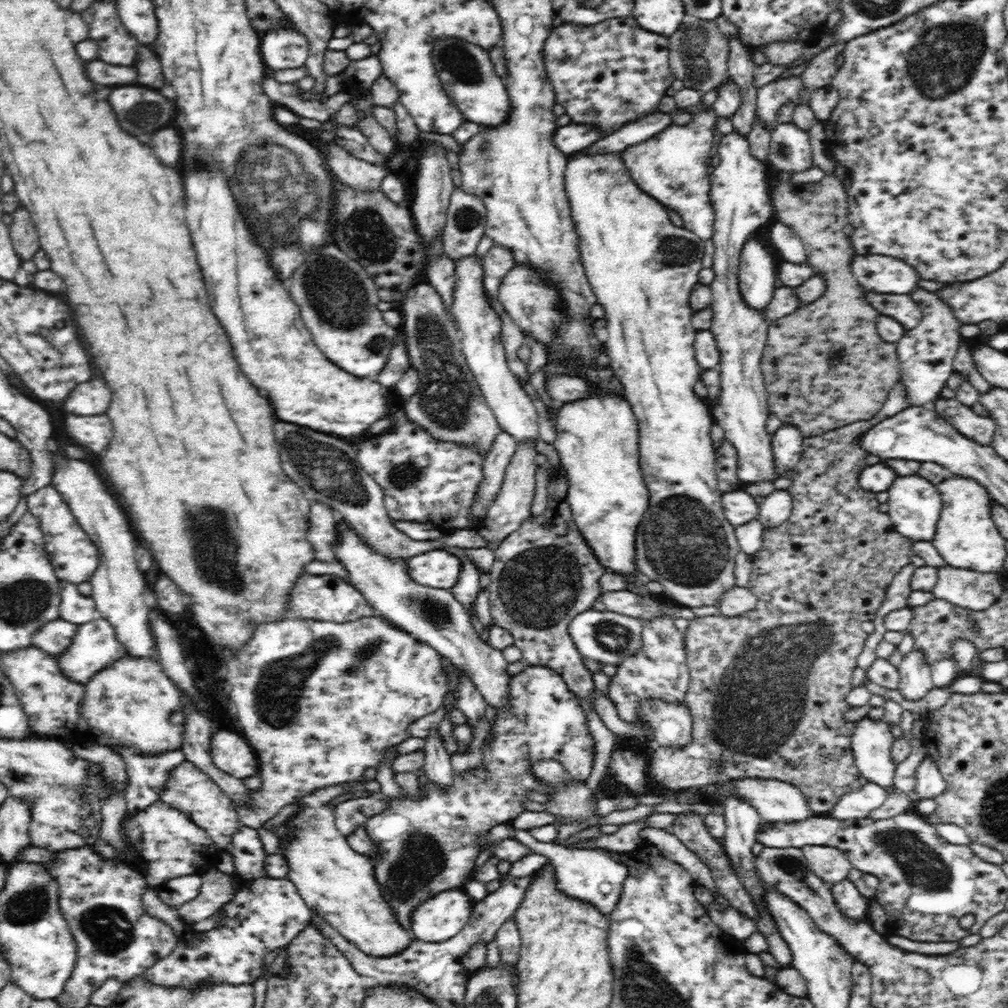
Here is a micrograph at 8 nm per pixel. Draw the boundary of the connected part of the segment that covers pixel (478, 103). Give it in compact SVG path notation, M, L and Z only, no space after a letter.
M441 38L434 43L432 58L442 88L466 121L497 127L509 117L510 101L505 81L496 73L488 51L464 39Z

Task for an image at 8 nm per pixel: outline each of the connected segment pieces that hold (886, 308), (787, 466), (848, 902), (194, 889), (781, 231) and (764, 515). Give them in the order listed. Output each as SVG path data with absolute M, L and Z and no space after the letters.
M865 290L864 298L880 315L892 317L907 331L916 328L922 320L922 311L910 300L910 294L876 294Z
M782 424L771 438L771 447L775 473L778 477L784 477L788 470L792 470L803 451L804 437L799 428Z
M847 878L831 885L831 891L838 905L839 911L851 920L860 920L866 917L869 904L865 897L857 888L854 882L850 882Z
M186 875L158 885L159 899L170 908L177 908L194 900L200 894L202 879L196 875Z
M776 222L772 228L769 228L768 245L777 253L779 263L788 262L791 264L801 264L807 261L804 244L796 232L780 222Z
M775 490L759 504L757 520L763 528L774 528L786 522L793 507L792 496L787 490Z

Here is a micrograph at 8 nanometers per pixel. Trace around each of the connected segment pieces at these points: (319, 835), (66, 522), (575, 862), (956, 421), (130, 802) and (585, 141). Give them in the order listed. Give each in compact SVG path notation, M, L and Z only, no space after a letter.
M356 783L328 785L295 800L296 804L300 804L300 810L287 818L285 826L290 838L281 842L281 847L286 850L283 855L289 866L287 879L295 884L298 894L313 913L319 914L334 930L344 935L347 941L364 954L371 957L393 957L394 954L401 953L416 938L397 923L390 900L386 902L381 886L374 876L373 861L355 851L347 842L347 837L335 827L335 806L332 806L332 800L348 793L354 786Z
M48 485L28 495L27 510L39 520L46 554L60 581L82 584L89 580L101 561L99 550L88 533L78 524L62 494Z
M516 830L515 840L530 847L533 856L541 854L548 858L555 870L557 888L570 898L591 902L592 906L602 914L610 915L621 899L624 880L627 879L629 868L613 859L612 850L606 848L588 848L588 850L572 850L556 843L537 842L526 830Z
M940 396L933 406L937 416L949 422L966 438L983 445L990 445L995 433L996 423L990 417L974 413L972 407L962 404L958 399L945 399Z
M112 745L110 749L112 752L120 754L125 765L127 785L123 796L127 799L126 819L134 813L148 808L153 802L158 801L159 794L163 791L170 772L186 762L186 756L181 749L166 751L158 754L158 756L147 756L146 753L138 753L120 745Z
M570 122L568 125L557 127L554 130L552 142L558 150L568 155L584 150L604 137L604 133L600 133L598 129Z

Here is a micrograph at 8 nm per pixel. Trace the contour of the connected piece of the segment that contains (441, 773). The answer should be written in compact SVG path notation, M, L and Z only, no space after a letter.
M437 728L429 730L426 736L426 746L423 751L425 756L424 773L428 780L436 783L438 787L446 788L453 783L454 775L456 774L452 769L450 761L450 754L442 745L441 735Z

